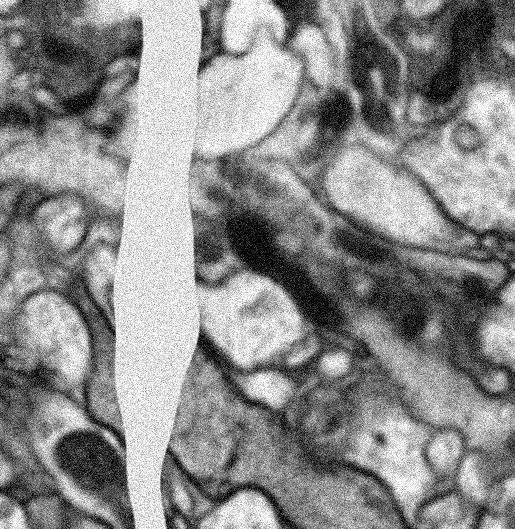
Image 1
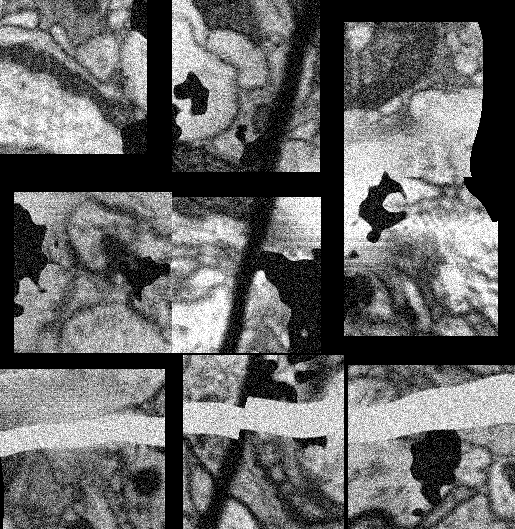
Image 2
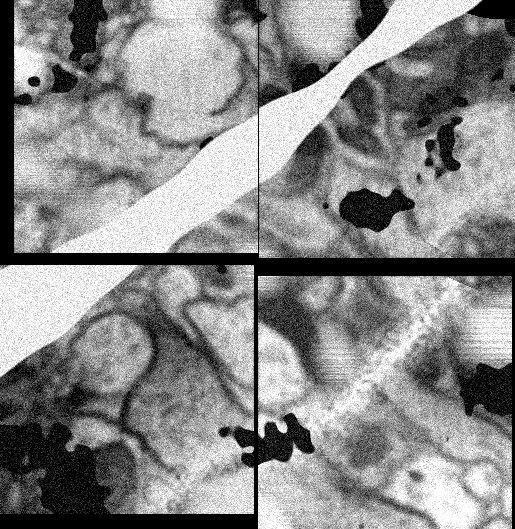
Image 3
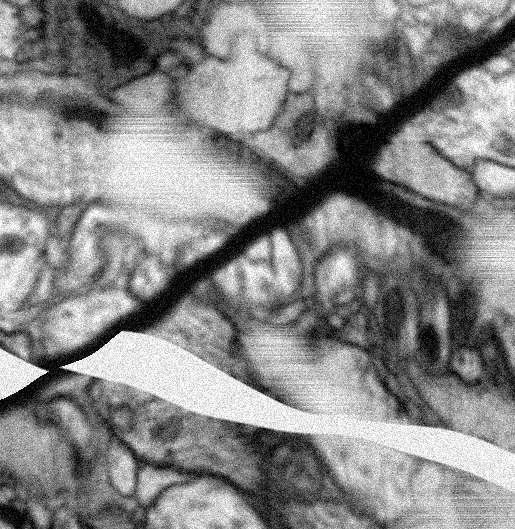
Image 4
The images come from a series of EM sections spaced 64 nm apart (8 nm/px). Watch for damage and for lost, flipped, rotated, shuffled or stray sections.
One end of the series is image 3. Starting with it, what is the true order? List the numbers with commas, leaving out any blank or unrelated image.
3, 1, 2, 4

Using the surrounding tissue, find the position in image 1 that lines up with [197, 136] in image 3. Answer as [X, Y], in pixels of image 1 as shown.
[222, 153]

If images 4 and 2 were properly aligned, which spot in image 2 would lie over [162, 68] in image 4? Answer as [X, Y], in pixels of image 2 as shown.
[111, 29]

